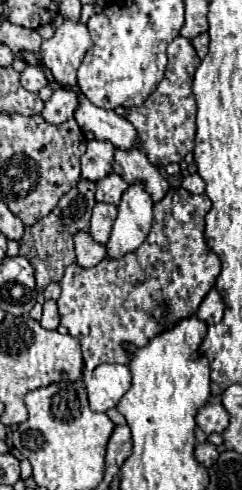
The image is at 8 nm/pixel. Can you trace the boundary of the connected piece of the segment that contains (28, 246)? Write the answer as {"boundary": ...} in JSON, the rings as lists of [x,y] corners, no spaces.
{"boundary":[[[82,179],[74,189],[70,189],[56,209],[48,213],[44,219],[40,219],[36,225],[26,227],[26,233],[20,241],[20,255],[30,261],[36,273],[36,291],[42,293],[48,283],[60,283],[64,275],[64,267],[72,265],[76,261],[74,257],[74,235],[80,231],[88,231],[88,221],[92,215],[94,205],[94,183]]]}

